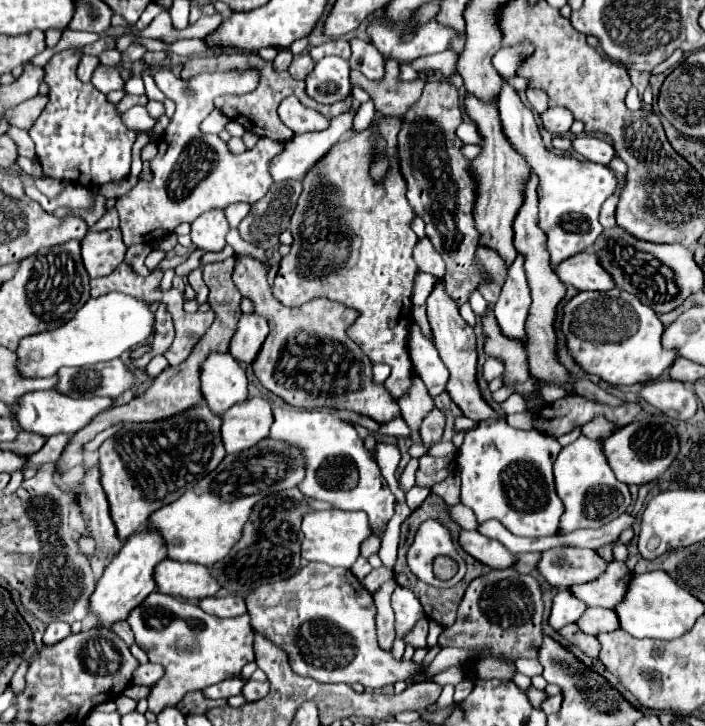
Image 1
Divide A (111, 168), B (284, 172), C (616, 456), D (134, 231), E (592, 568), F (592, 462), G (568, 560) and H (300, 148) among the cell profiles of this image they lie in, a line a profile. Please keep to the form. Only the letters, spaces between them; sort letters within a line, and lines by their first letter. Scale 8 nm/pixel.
A
B H
C
D
E G
F

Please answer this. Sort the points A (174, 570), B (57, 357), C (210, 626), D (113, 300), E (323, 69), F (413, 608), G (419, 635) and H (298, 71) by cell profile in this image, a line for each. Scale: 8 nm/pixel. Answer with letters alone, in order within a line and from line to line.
A
B D
C
E
F
G
H

